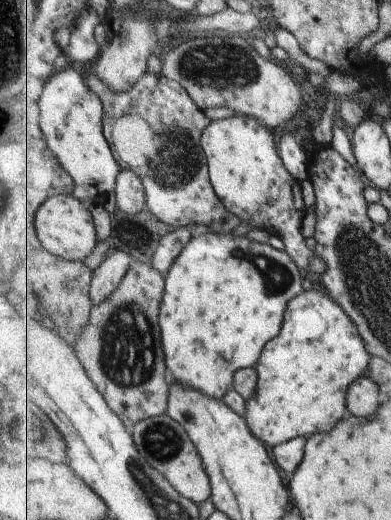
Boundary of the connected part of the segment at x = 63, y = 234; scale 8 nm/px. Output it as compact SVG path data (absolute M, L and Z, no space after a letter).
M60 194L47 199L36 213L35 226L46 251L66 261L82 262L98 245L97 229L92 212L83 200L79 200L73 194Z

